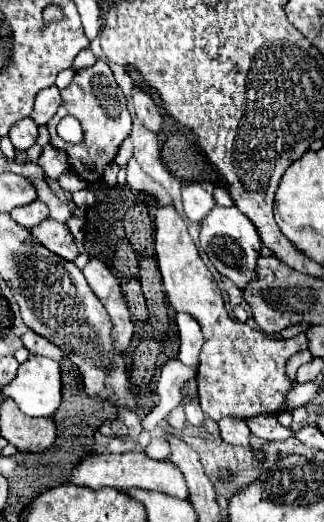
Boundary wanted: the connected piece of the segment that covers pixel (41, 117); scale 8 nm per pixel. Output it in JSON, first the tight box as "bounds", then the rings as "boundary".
{"bounds":[32,86,60,126],"boundary":[[[50,86],[46,90],[40,90],[36,94],[36,102],[34,102],[34,112],[32,112],[32,120],[40,126],[46,124],[58,110],[60,106],[60,90],[56,86]]]}

